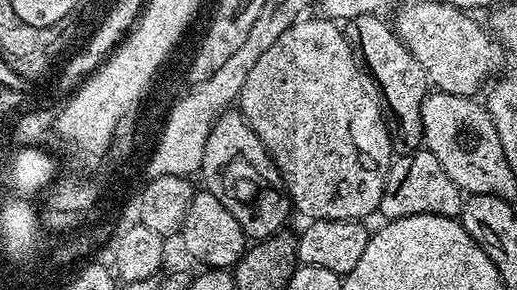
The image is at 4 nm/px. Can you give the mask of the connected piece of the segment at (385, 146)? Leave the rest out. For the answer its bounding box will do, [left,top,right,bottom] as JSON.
[238,17,394,221]

